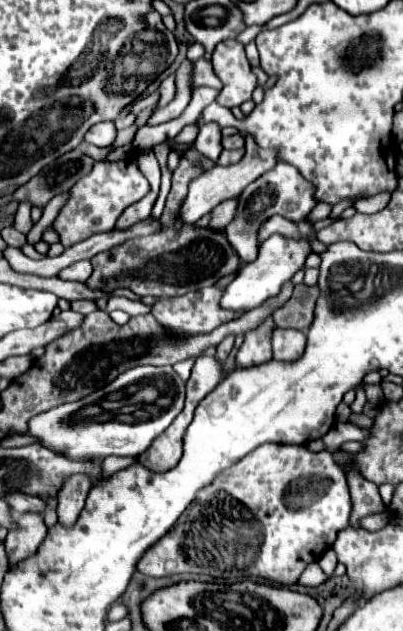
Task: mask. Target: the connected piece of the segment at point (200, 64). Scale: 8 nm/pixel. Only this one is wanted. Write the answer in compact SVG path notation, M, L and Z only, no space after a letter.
M201 58L193 63L193 87L210 86L221 91L223 85L213 70L211 60Z

